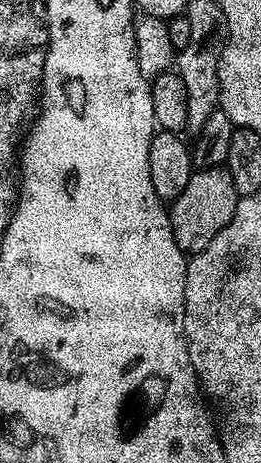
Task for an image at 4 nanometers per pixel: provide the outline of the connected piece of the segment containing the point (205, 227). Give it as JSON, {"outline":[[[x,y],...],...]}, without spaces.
{"outline":[[[228,166],[202,167],[194,170],[191,181],[187,181],[186,187],[183,188],[183,193],[179,193],[179,197],[172,200],[168,208],[171,229],[175,233],[179,249],[189,257],[207,249],[207,245],[215,241],[215,233],[219,233],[219,229],[223,229],[227,221],[231,221],[238,198],[235,181],[231,181]]]}

